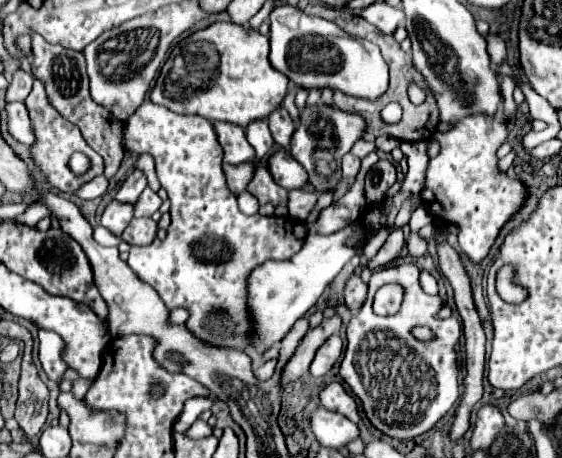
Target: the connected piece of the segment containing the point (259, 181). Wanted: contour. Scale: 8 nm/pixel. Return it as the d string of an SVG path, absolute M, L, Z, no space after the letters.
M256 164L256 166L254 166L254 176L252 176L252 180L248 182L246 190L248 190L250 194L254 194L260 204L268 204L268 202L270 202L272 206L286 204L286 194L288 194L288 192L272 180L272 176L270 176L270 172L266 170L264 164Z

